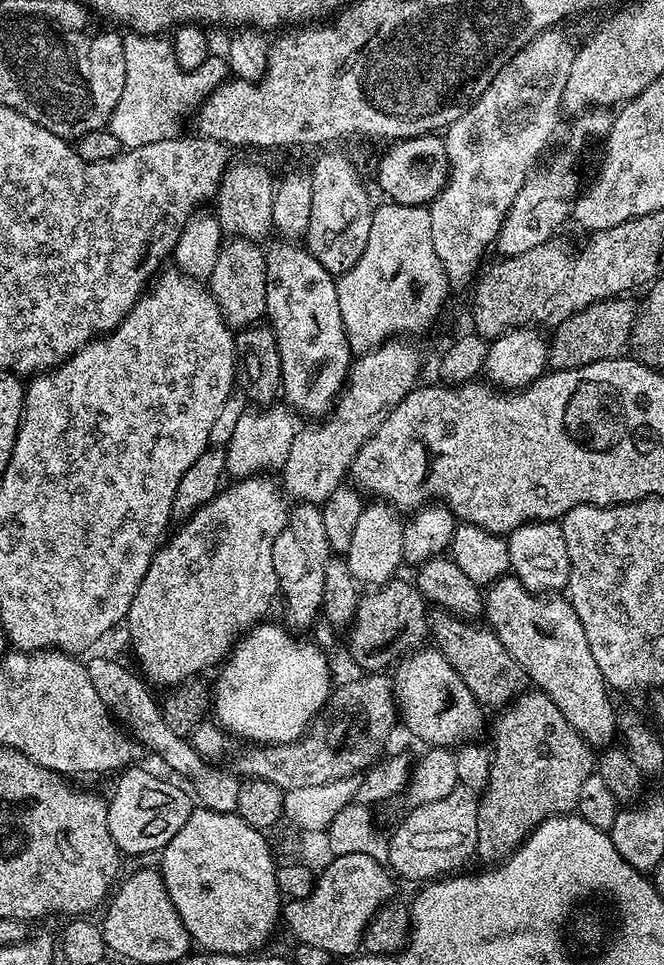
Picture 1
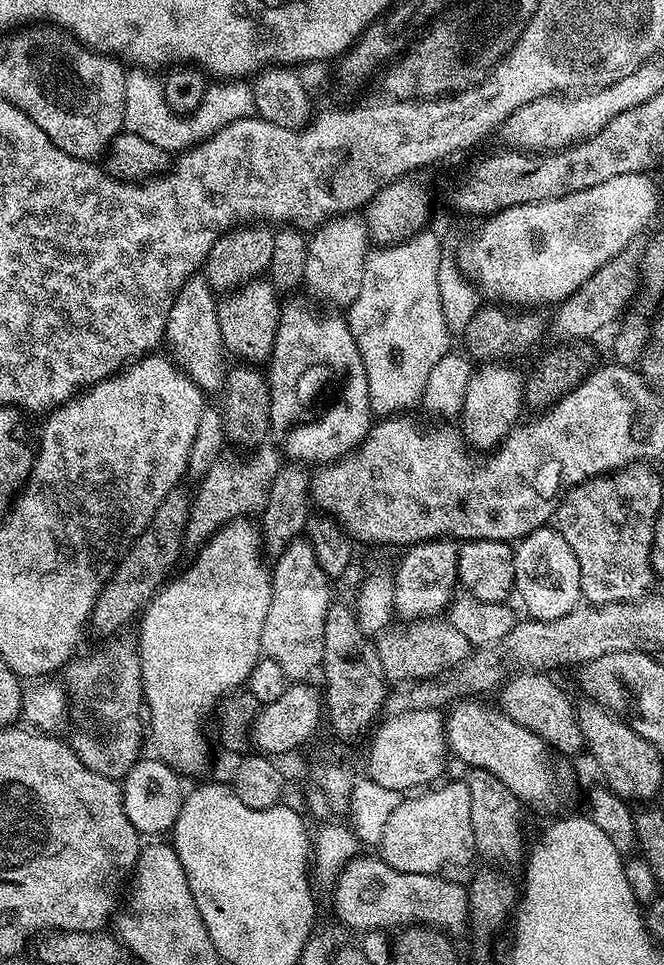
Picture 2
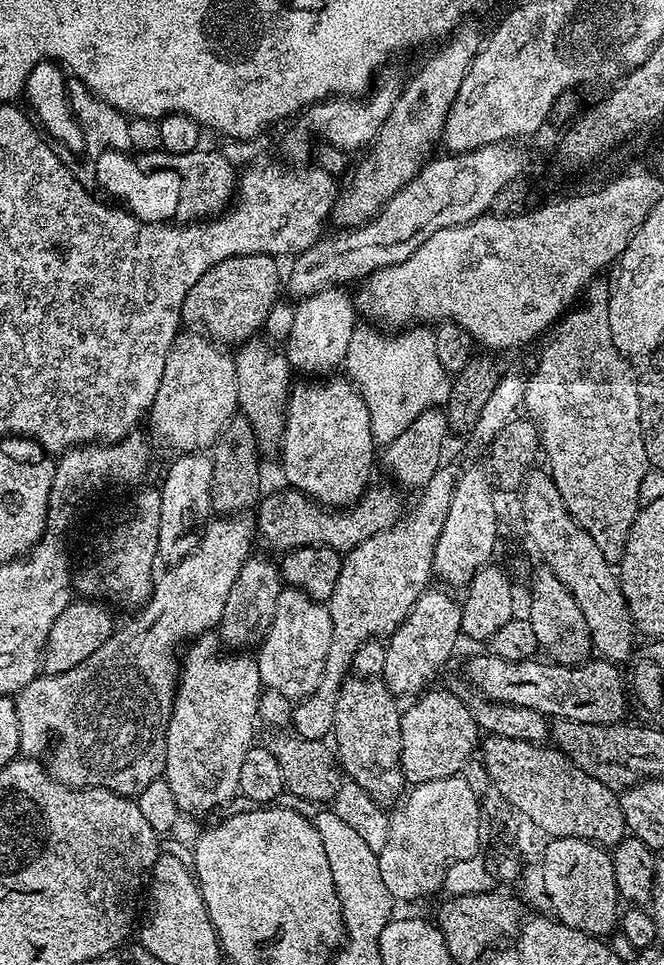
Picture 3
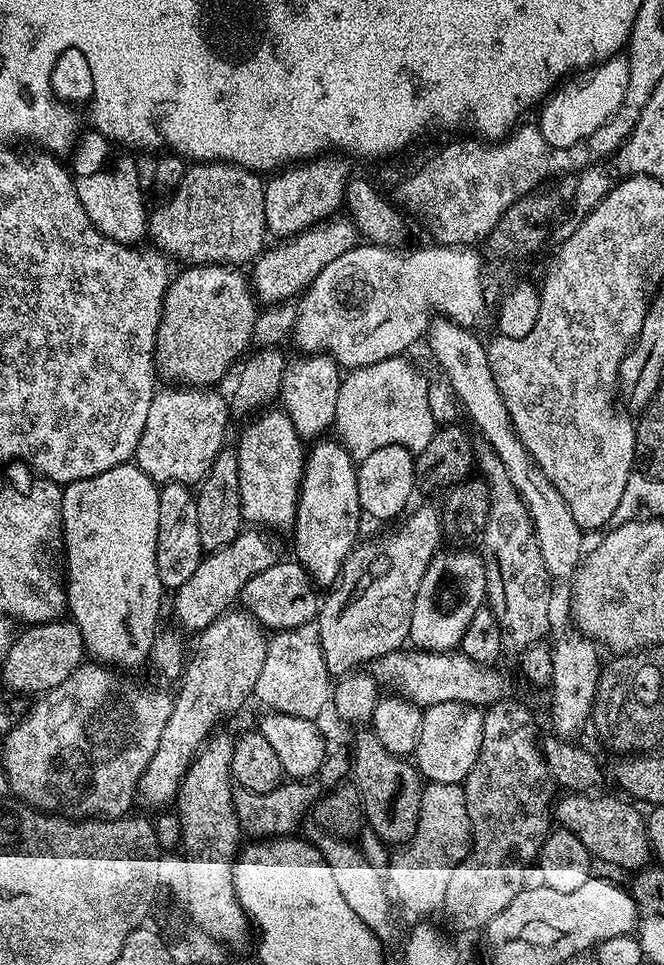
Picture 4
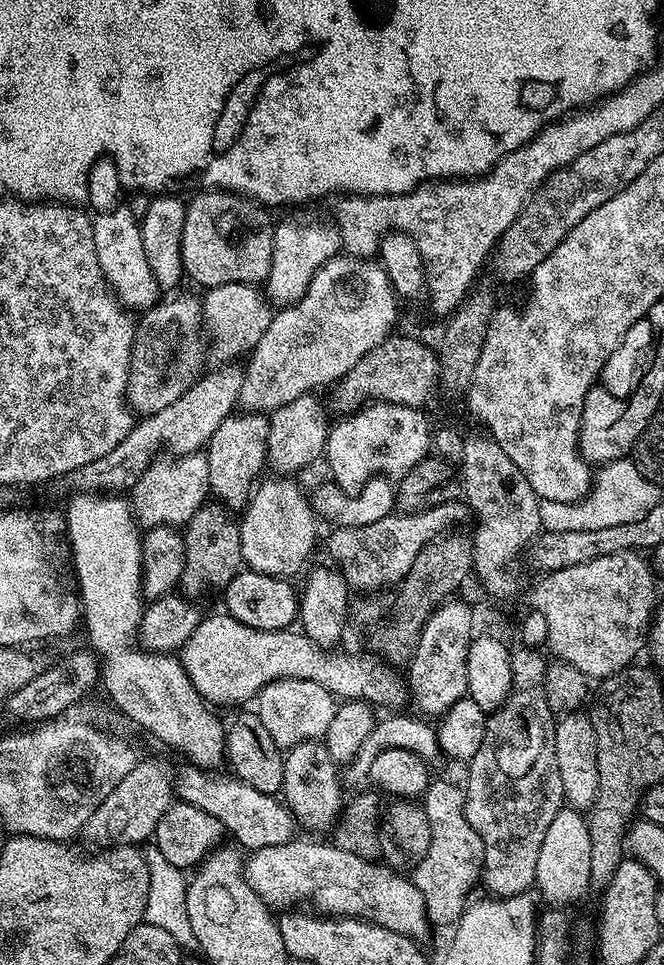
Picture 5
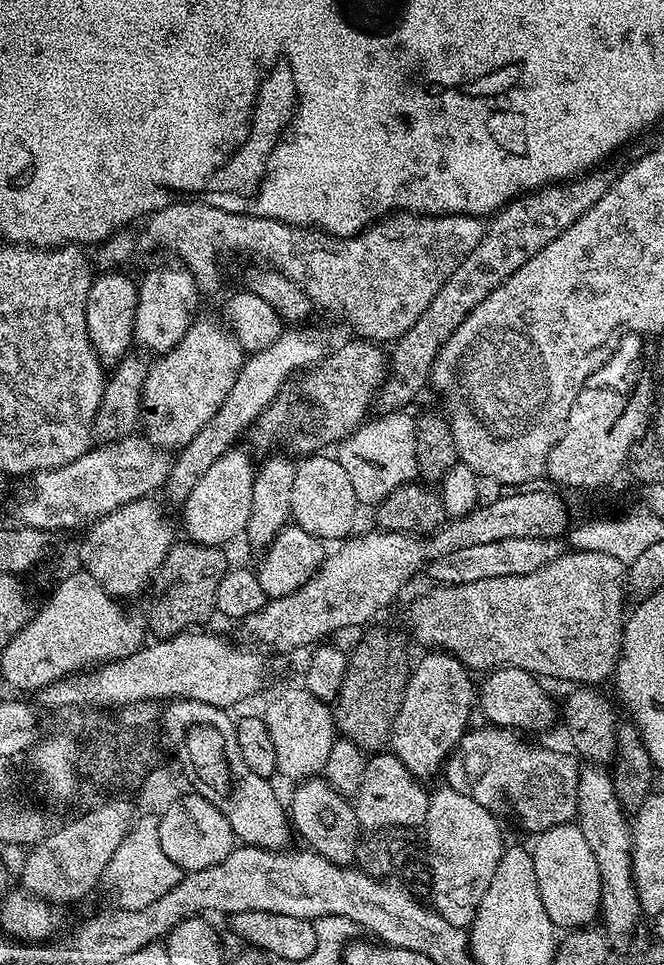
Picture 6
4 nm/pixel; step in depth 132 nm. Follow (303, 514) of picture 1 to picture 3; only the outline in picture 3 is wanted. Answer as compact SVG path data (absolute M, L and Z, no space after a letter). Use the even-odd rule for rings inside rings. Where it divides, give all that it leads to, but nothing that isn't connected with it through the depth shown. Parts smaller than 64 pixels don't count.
M281 587L274 606L274 622L270 622L270 630L255 653L261 685L267 690L278 690L293 702L307 699L322 679L330 632L330 614L321 601L312 600L297 588Z

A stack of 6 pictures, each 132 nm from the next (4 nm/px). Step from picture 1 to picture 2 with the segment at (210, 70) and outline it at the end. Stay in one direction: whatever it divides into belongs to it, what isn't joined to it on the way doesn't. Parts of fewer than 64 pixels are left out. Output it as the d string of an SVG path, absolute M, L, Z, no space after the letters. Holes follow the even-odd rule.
M132 70L127 73L123 131L145 139L169 154L183 154L204 140L211 139L218 134L218 130L230 126L230 122L238 122L253 115L252 90L247 83L216 82L209 87L198 110L185 117L178 116L164 101L163 83L152 76L155 75L148 70Z

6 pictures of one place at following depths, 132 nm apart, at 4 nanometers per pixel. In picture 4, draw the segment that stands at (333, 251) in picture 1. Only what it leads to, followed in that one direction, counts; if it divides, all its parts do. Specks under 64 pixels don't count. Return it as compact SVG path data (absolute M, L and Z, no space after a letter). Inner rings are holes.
M304 354L299 358L301 360L296 360L293 364L291 361L285 367L278 400L290 422L294 422L294 430L298 430L300 439L312 442L323 437L327 433L324 431L327 428L329 431L336 423L342 369L327 354Z

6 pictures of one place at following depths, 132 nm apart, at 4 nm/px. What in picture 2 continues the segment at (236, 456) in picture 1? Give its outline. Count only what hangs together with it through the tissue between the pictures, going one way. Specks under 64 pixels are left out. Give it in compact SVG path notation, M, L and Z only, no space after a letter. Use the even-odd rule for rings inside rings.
M257 447L253 451L256 453L249 460L220 458L210 466L210 470L199 481L200 489L194 492L192 510L184 535L185 545L203 546L228 524L251 517L251 512L259 513L263 509L274 486L274 478L278 478L282 467L281 453L275 447L268 447Z

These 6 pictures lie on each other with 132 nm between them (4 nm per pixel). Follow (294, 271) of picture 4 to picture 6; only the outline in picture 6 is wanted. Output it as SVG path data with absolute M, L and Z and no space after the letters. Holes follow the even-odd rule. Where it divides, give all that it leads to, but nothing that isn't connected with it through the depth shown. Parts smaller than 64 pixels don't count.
M193 320L178 346L157 355L149 363L140 395L142 424L156 431L155 443L165 450L186 447L194 434L218 414L218 406L226 402L226 394L230 394L230 386L234 386L234 378L238 378L244 365L244 349L232 337L231 331L217 320Z

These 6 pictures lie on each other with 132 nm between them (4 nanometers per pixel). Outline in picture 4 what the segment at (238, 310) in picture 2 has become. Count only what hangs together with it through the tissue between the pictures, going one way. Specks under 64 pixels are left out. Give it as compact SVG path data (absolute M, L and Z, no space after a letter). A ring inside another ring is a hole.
M272 406L253 415L245 424L248 425L240 436L240 444L235 445L238 494L242 494L245 521L264 530L291 529L296 523L300 480L304 476L305 441L300 439L298 430L294 430L294 422L290 422L280 406Z

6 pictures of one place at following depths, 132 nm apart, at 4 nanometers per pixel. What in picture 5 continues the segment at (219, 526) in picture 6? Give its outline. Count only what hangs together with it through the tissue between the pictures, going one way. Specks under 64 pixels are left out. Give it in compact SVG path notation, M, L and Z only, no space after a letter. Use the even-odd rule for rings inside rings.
M237 411L228 416L210 438L206 446L210 478L208 487L211 495L229 510L243 509L253 488L261 479L260 471L266 468L270 426L268 416L263 412Z

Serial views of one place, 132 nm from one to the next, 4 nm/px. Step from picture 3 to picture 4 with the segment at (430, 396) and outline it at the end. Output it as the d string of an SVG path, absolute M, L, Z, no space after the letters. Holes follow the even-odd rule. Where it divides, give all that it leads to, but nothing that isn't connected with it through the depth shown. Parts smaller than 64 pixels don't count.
M391 356L370 366L351 369L340 382L334 425L345 452L353 460L364 462L390 446L402 446L414 454L426 450L438 427L430 412L428 382L429 377L423 376L404 356Z

